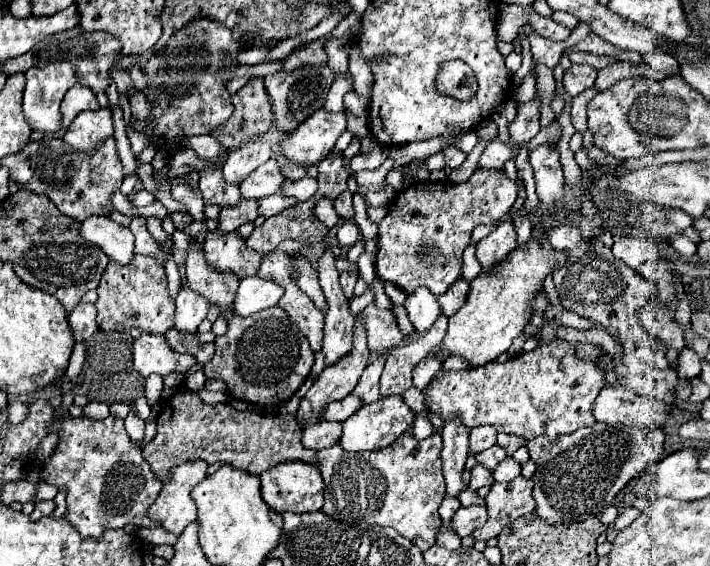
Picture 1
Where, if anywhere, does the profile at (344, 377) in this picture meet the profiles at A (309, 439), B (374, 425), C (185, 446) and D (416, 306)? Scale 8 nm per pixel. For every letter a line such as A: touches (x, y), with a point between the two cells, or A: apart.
A: touches (313, 423)
B: apart
C: touches (297, 420)
D: apart

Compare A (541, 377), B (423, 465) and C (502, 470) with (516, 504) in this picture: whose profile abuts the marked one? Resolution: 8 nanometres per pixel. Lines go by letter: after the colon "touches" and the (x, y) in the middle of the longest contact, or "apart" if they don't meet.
A: apart
B: apart
C: touches (509, 481)

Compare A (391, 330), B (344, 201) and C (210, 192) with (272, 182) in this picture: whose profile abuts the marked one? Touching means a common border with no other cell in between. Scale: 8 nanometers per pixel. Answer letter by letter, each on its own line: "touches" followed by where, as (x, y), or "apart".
A: apart
B: apart
C: touches (239, 190)

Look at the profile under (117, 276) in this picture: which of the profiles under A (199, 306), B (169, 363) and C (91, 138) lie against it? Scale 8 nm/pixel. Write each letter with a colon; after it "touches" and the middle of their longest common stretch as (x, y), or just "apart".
A: touches (174, 312)
B: touches (149, 332)
C: apart

